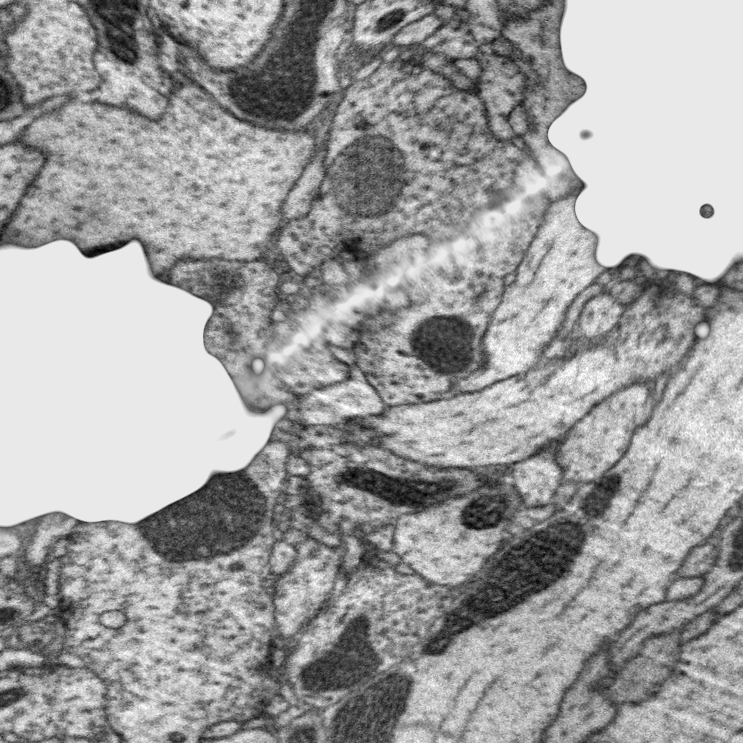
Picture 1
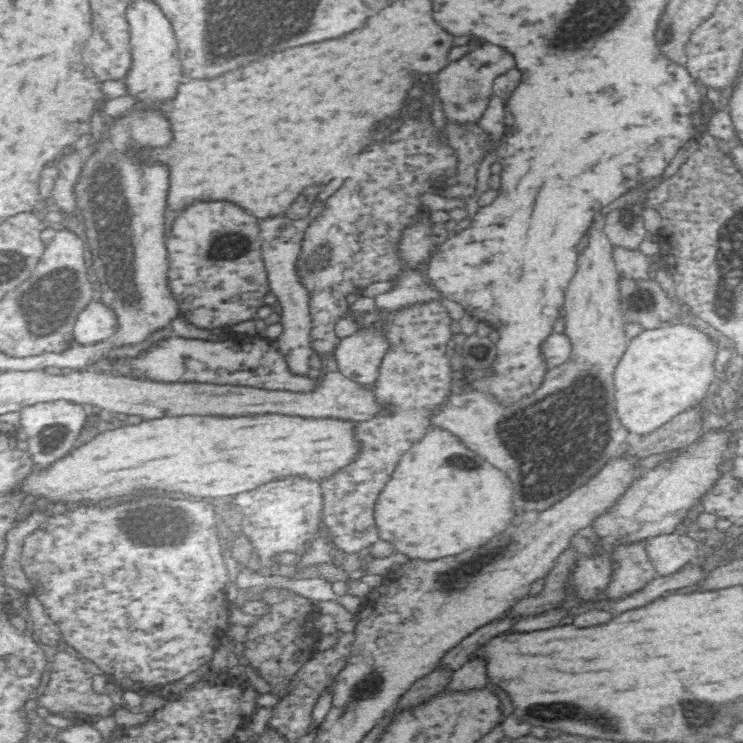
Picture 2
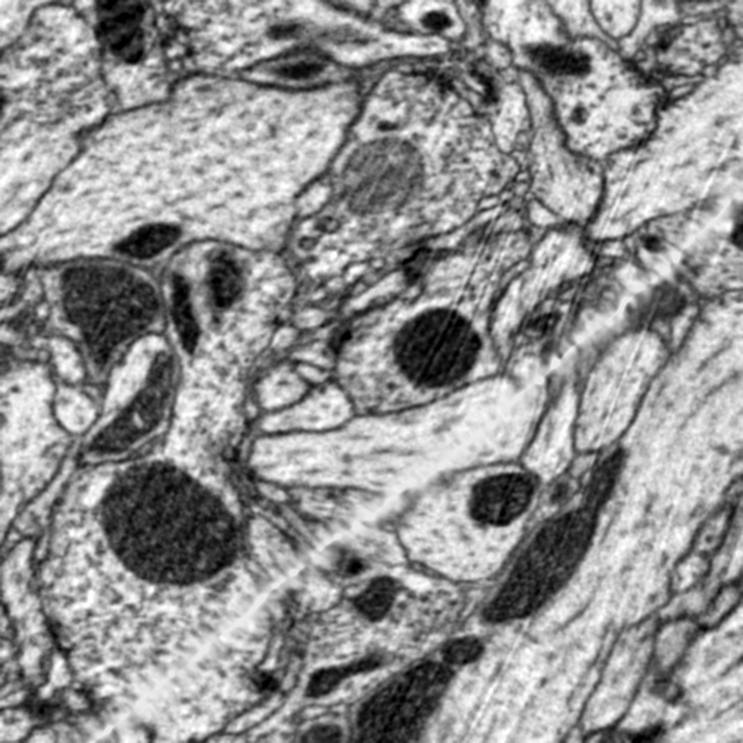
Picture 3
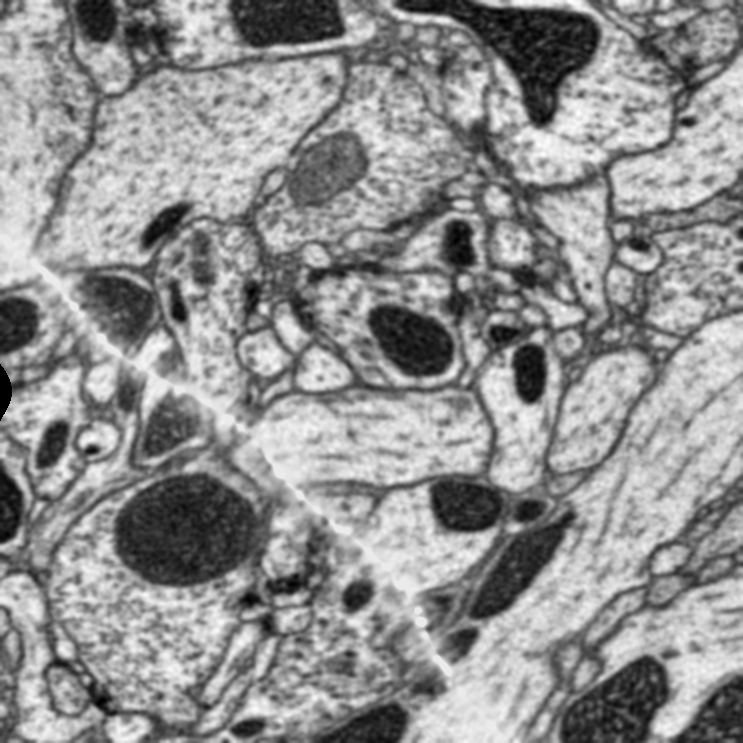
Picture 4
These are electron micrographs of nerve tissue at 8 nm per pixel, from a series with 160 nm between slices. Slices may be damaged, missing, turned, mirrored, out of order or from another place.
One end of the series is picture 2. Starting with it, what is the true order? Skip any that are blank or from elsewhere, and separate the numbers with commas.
2, 4, 3, 1

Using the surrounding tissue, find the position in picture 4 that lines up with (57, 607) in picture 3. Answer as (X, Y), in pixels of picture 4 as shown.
(63, 602)

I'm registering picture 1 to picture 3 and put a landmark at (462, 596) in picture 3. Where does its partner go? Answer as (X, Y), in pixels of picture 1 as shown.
(440, 594)

